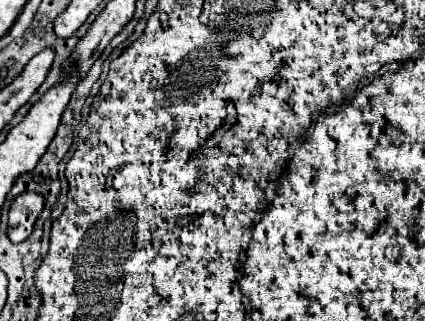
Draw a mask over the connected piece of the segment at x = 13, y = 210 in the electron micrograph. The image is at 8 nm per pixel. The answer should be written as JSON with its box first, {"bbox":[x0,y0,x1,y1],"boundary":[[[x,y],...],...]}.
{"bbox":[9,192,45,242],"boundary":[[[37,192],[19,194],[9,208],[9,238],[11,242],[23,242],[31,236],[33,226],[45,206],[45,198]]]}

